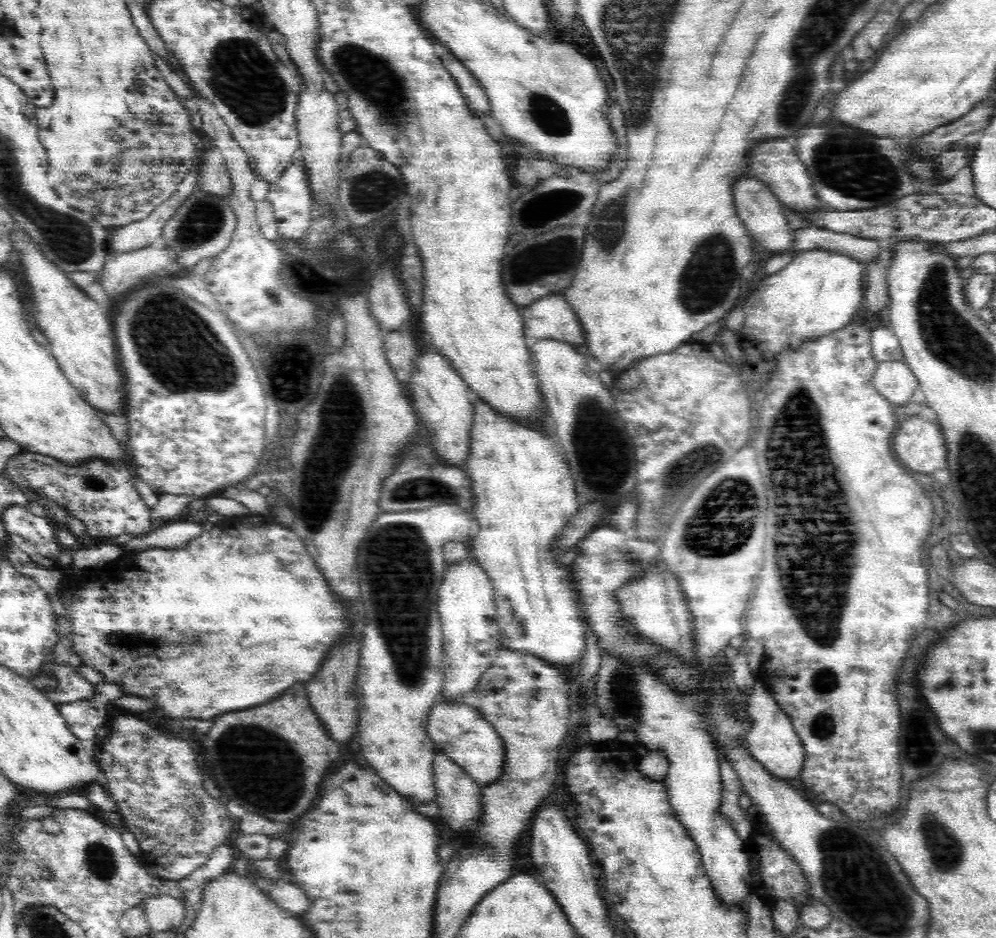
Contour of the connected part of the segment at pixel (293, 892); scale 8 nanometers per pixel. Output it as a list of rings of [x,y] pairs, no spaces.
[[[266,879],[265,883],[269,887],[268,891],[272,900],[282,904],[284,911],[288,913],[300,915],[312,906],[308,895],[292,882],[284,882],[282,879]]]

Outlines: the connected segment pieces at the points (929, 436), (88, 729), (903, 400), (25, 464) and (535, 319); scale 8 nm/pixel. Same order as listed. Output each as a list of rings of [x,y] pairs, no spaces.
[[[918,415],[904,418],[893,435],[896,459],[906,468],[922,474],[946,468],[948,449],[935,420],[923,420]]]
[[[96,695],[91,699],[60,703],[57,707],[74,736],[80,737],[80,740],[97,742],[100,737],[96,735],[96,730],[107,723],[106,705],[107,699]]]
[[[905,360],[879,363],[869,382],[891,406],[907,405],[914,396],[914,390],[919,388],[916,375]]]
[[[22,450],[11,456],[6,463],[5,475],[22,491],[40,493],[55,501],[65,509],[72,517],[85,525],[85,533],[92,537],[117,537],[124,534],[147,535],[150,533],[153,518],[150,508],[146,506],[141,494],[137,492],[135,485],[130,484],[129,475],[115,468],[112,463],[92,457],[79,465],[66,465],[64,461],[48,455]]]
[[[550,294],[520,309],[524,321],[524,336],[534,338],[551,337],[567,340],[574,346],[587,343],[582,325],[574,309],[562,294]]]

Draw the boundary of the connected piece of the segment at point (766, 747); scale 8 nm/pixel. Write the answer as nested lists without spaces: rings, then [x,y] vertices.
[[[755,680],[752,692],[746,698],[746,704],[748,704],[746,708],[748,718],[752,718],[752,726],[745,733],[748,754],[752,755],[756,762],[760,762],[766,773],[772,774],[775,778],[782,778],[782,780],[796,778],[804,767],[804,750],[787,716],[777,708],[769,688],[764,686],[764,683]]]

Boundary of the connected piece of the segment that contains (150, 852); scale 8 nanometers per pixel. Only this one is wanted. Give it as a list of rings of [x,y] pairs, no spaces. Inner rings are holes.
[[[154,715],[150,718],[116,716],[110,736],[100,746],[102,758],[99,766],[102,766],[102,772],[106,772],[108,790],[118,802],[118,812],[124,816],[123,825],[139,843],[141,860],[150,862],[154,874],[158,874],[159,878],[178,881],[200,868],[214,848],[224,845],[224,838],[230,834],[236,822],[230,820],[228,810],[218,800],[206,794],[192,746],[186,740],[156,730],[152,724],[148,724],[152,719],[155,719]]]

